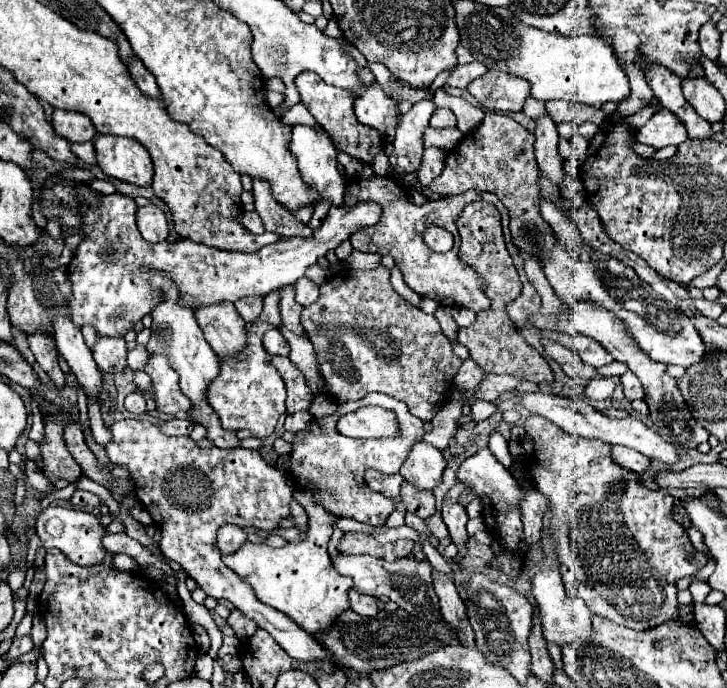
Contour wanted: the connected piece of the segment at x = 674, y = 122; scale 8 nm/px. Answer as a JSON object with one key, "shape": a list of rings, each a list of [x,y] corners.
{"shape":[[[659,110],[651,116],[651,120],[639,128],[637,140],[641,144],[653,146],[653,148],[665,148],[665,146],[679,146],[687,140],[687,130],[679,126],[679,118],[675,118],[669,110]]]}

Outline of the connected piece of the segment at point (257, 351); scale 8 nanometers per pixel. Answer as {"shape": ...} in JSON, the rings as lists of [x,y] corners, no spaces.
{"shape":[[[273,290],[263,298],[263,312],[259,316],[259,322],[247,324],[247,350],[239,354],[239,358],[229,358],[227,362],[221,362],[221,374],[215,378],[215,382],[209,386],[209,404],[217,412],[223,428],[227,430],[251,430],[257,438],[265,438],[273,434],[279,416],[285,412],[285,384],[279,372],[271,366],[271,356],[263,348],[263,334],[271,328],[281,326],[279,316],[279,290]]]}

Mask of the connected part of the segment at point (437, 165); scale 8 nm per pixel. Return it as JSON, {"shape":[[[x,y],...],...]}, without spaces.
{"shape":[[[441,148],[425,150],[423,164],[421,164],[421,170],[419,170],[419,184],[423,188],[427,188],[441,174],[443,164],[445,164],[445,150],[441,150]]]}

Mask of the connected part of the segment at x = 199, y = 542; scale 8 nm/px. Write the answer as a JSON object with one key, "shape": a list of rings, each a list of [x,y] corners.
{"shape":[[[119,420],[111,426],[111,434],[113,442],[105,446],[109,460],[129,468],[139,502],[163,532],[161,552],[175,560],[207,596],[217,600],[225,598],[245,616],[253,618],[279,642],[283,650],[287,650],[291,658],[307,662],[331,660],[333,664],[339,664],[287,614],[259,602],[251,586],[239,580],[239,576],[223,564],[221,552],[215,546],[217,530],[223,524],[257,530],[277,528],[279,520],[291,514],[289,504],[293,500],[293,482],[275,466],[269,466],[257,450],[199,448],[189,436],[165,436],[147,420]]]}

